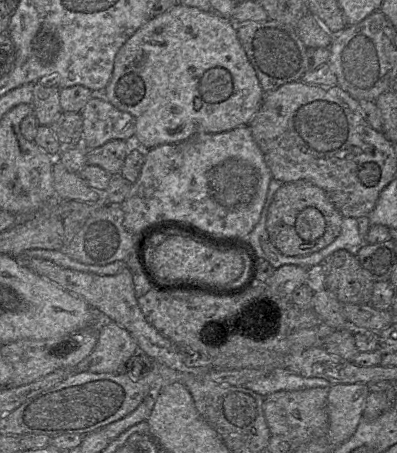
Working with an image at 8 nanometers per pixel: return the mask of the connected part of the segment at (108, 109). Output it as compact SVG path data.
M94 94L80 114L83 119L82 145L86 150L115 139L134 142L135 118L117 109L102 94Z

